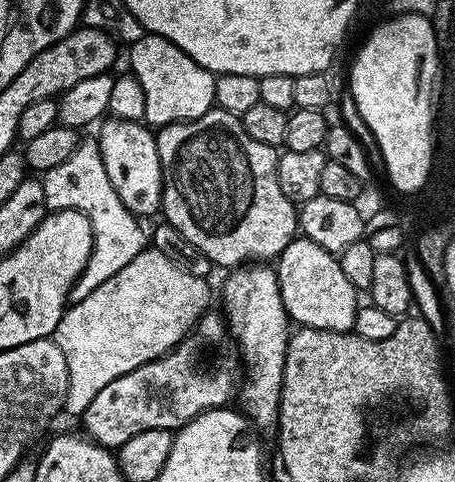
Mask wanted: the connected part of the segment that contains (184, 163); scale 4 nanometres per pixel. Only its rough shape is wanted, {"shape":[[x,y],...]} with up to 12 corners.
{"shape":[[219,106],[156,136],[164,222],[218,268],[299,231],[278,148]]}

